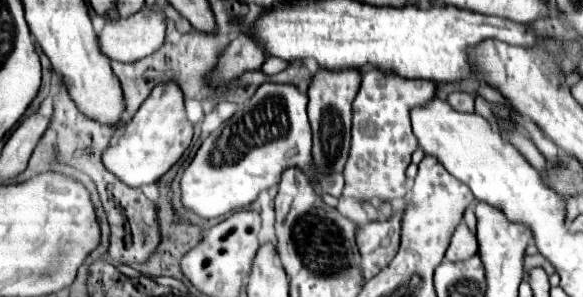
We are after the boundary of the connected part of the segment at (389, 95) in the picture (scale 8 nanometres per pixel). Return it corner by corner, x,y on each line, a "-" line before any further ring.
375,68
361,72
361,88
353,102
353,140
349,160
345,164
343,196
369,200
405,198
405,170
411,164
411,154
419,148
411,130
409,112
413,106
425,106
437,94
437,84
431,80
405,80
393,74
383,74

